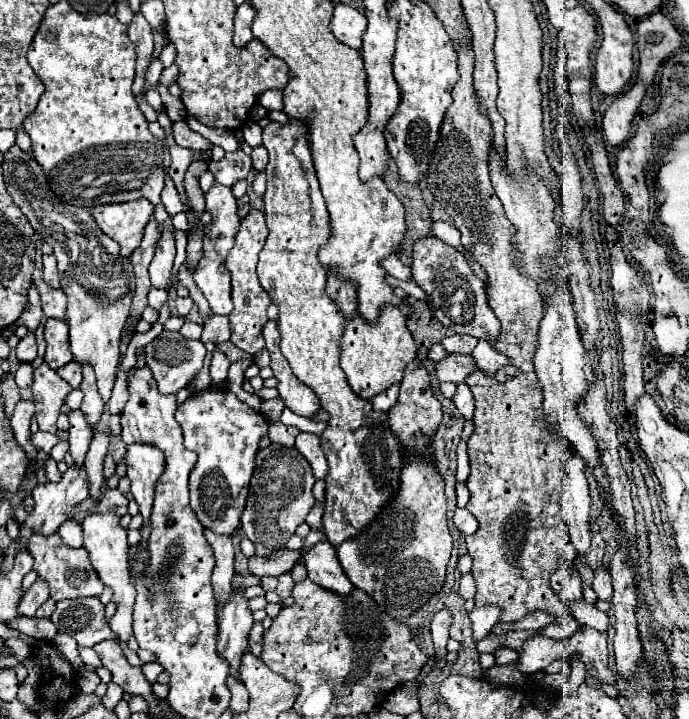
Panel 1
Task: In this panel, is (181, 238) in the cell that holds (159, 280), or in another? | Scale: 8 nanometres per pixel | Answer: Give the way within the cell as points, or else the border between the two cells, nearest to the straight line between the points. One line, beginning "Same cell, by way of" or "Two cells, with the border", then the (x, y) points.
Two cells, with the border (174, 280), (172, 278), (172, 268), (176, 255), (176, 247), (174, 242), (175, 230)

